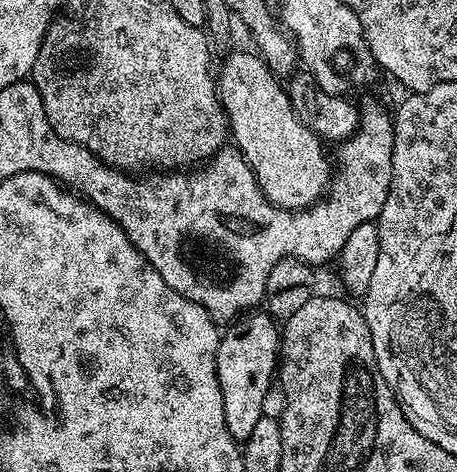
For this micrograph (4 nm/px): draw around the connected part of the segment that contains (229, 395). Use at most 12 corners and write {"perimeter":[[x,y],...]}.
{"perimeter":[[248,312],[221,333],[216,375],[238,444],[265,417],[281,327]]}

